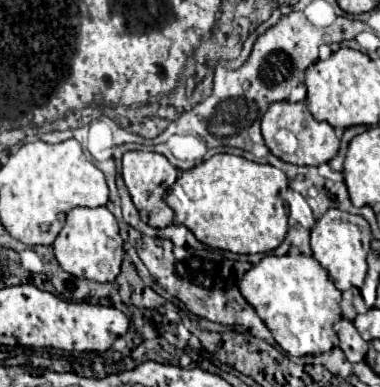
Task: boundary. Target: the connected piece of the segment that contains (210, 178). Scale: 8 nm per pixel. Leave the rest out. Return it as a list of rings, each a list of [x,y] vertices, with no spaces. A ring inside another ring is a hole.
[[[214,155],[184,171],[170,187],[166,203],[174,211],[176,221],[186,225],[204,245],[232,253],[268,253],[274,251],[288,233],[288,213],[280,199],[282,183],[286,183],[286,175],[272,165],[260,165],[238,155]]]

